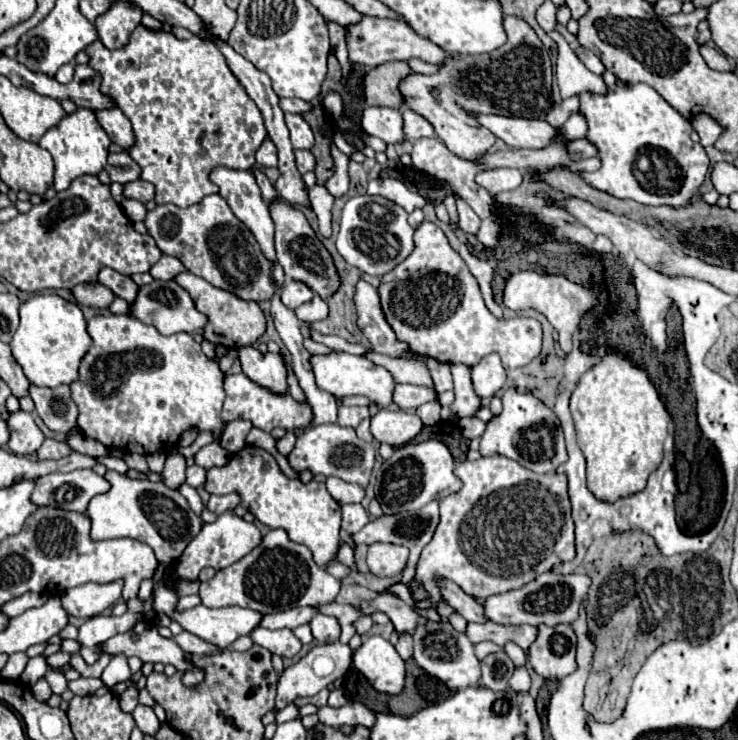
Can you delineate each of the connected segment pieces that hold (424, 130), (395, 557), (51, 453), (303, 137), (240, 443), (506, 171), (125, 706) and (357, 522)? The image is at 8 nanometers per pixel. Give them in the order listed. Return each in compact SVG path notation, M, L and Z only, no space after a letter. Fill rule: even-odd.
M404 108L402 118L404 118L404 136L406 136L408 142L414 142L422 136L434 136L430 122L426 118L420 118L416 112Z
M374 542L368 546L368 568L374 576L398 576L408 560L408 548L388 542Z
M46 438L42 442L42 446L36 450L36 456L38 460L58 460L58 458L64 458L68 456L72 450L66 446L66 442L58 442L54 438Z
M284 114L286 118L286 126L290 130L290 140L294 148L304 148L310 150L312 142L314 142L314 134L308 126L308 122L302 118L302 114Z
M234 420L234 422L228 422L224 432L222 432L222 438L220 438L220 446L230 452L230 454L236 454L240 452L244 446L246 446L246 436L250 432L252 424L250 422L244 422L244 420Z
M494 168L494 170L482 170L476 174L476 184L486 188L490 196L496 196L504 190L514 190L522 182L522 174L514 168Z
M130 686L124 694L120 694L120 708L122 712L130 714L138 704L138 692L136 692L136 686Z
M360 504L342 506L342 530L354 534L368 524L368 512Z

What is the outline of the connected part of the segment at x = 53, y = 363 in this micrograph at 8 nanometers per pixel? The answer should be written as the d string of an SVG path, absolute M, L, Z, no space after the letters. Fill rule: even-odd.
M42 294L34 296L20 306L20 326L10 342L12 356L16 362L22 366L24 376L34 384L34 386L44 386L44 388L56 388L60 384L72 384L78 378L78 366L80 360L88 354L92 346L92 338L86 332L86 320L82 316L82 310L74 302L66 302L56 294Z

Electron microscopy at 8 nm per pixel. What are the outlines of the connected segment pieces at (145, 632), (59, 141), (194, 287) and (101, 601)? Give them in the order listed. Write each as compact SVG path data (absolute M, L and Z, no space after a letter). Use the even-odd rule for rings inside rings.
M136 622L136 626L124 634L116 634L112 638L108 638L106 642L100 644L100 650L104 654L110 654L110 656L118 656L118 654L124 654L126 658L130 656L138 656L142 662L162 662L162 664L172 664L180 674L182 674L182 684L188 686L188 688L196 688L198 684L202 684L206 680L206 670L196 666L192 658L186 658L186 654L182 652L182 648L174 642L174 638L164 638L158 628L150 622Z
M78 108L74 114L68 114L60 120L56 128L50 128L38 142L42 148L46 148L56 164L54 172L54 190L66 190L70 182L84 174L98 174L106 166L108 146L110 138L104 132L104 128L98 124L96 114L90 108Z
M180 272L180 274L176 274L174 280L190 294L190 298L196 304L196 310L208 318L208 322L204 326L204 338L208 342L212 342L216 346L222 344L226 348L240 348L240 346L250 346L250 344L258 342L260 336L264 334L266 318L256 302L246 302L242 298L236 298L234 294L228 294L226 290L212 286L204 278L194 276L190 272Z
M120 582L82 584L62 594L62 608L74 618L92 618L104 614L120 600Z

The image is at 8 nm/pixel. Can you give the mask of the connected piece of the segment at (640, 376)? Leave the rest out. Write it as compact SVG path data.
M608 350L596 366L580 376L570 398L570 412L576 424L578 446L586 456L587 486L592 494L600 500L614 502L616 498L642 490L646 486L648 474L656 470L656 466L662 462L662 446L668 434L670 420L648 374L638 368L626 354L618 350Z

